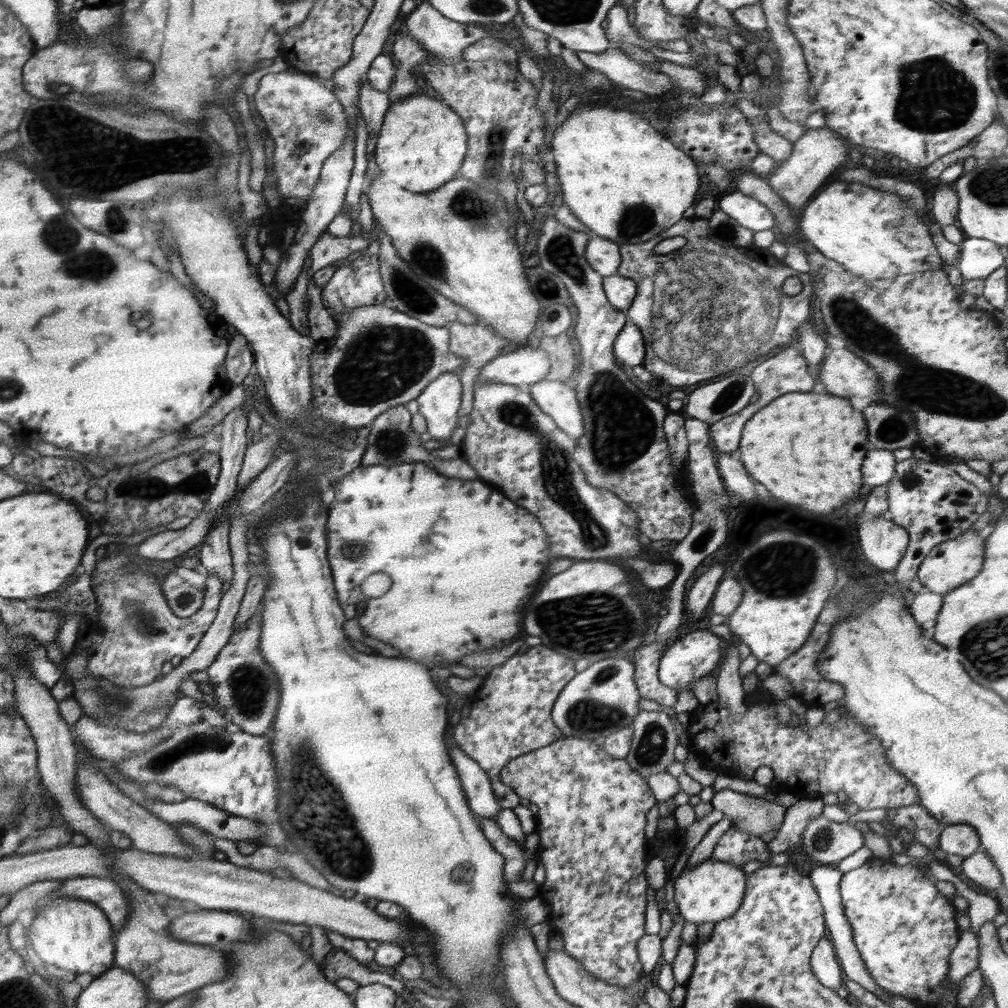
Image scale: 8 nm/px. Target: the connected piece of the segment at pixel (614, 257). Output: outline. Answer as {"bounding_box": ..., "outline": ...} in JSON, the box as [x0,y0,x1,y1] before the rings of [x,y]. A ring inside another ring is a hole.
{"bounding_box":[585,235,621,278],"outline":[[[592,235],[585,248],[589,266],[603,278],[614,275],[621,263],[619,247],[610,239]]]}

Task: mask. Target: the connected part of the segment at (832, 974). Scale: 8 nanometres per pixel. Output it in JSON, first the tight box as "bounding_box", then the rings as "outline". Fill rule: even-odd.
{"bounding_box":[810,934,844,991],"outline":[[[825,934],[814,947],[810,959],[812,972],[820,984],[836,991],[844,986],[844,974],[839,960],[837,959],[834,945]]]}

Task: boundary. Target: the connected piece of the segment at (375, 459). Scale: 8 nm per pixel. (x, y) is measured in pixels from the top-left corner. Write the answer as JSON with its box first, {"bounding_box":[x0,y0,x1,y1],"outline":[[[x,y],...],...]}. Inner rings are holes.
{"bounding_box":[361,405,478,478],"outline":[[[404,405],[396,406],[379,414],[371,423],[370,432],[365,439],[366,450],[362,455],[361,464],[381,464],[382,466],[393,464],[404,464],[405,462],[423,462],[430,468],[454,478],[478,478],[474,468],[470,466],[463,457],[458,459],[442,459],[428,453],[417,433],[411,425],[411,412],[404,408]]]}

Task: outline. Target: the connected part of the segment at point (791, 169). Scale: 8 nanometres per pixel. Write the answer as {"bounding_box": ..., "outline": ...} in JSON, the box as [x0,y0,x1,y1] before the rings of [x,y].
{"bounding_box":[768,125,853,214],"outline":[[[826,125],[823,128],[805,128],[803,136],[793,143],[790,158],[778,164],[772,176],[768,178],[768,184],[786,202],[790,211],[797,214],[814,192],[826,182],[826,178],[840,170],[843,164],[847,164],[851,146],[853,145],[846,137],[828,129]]]}

